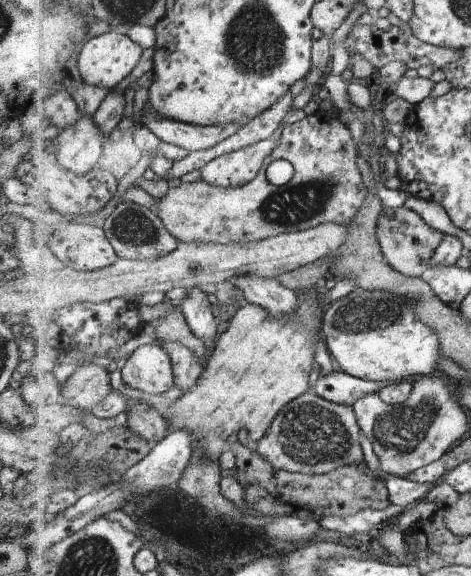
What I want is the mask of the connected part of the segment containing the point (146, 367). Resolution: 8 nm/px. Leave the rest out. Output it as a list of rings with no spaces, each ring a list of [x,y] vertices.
[[[145,345],[138,347],[130,358],[121,364],[124,384],[129,388],[140,390],[144,395],[162,394],[175,386],[174,368],[170,356],[161,345]]]

